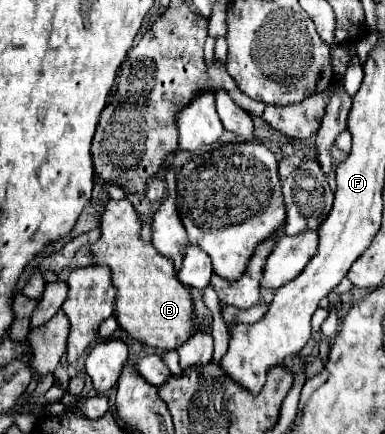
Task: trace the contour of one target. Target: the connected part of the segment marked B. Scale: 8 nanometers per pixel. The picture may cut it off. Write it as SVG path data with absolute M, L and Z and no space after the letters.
M108 199L102 215L100 215L100 229L102 235L100 239L92 245L90 249L90 259L92 265L106 265L112 271L112 285L116 287L116 301L114 301L114 313L116 313L116 321L120 325L122 331L128 333L130 339L146 345L146 347L154 347L158 351L168 351L168 349L176 349L178 345L182 345L192 329L194 329L194 313L192 313L192 301L190 301L190 293L188 289L174 277L174 267L172 261L166 259L164 255L160 255L152 243L142 243L138 237L138 225L140 225L140 217L136 215L132 203L128 199Z

